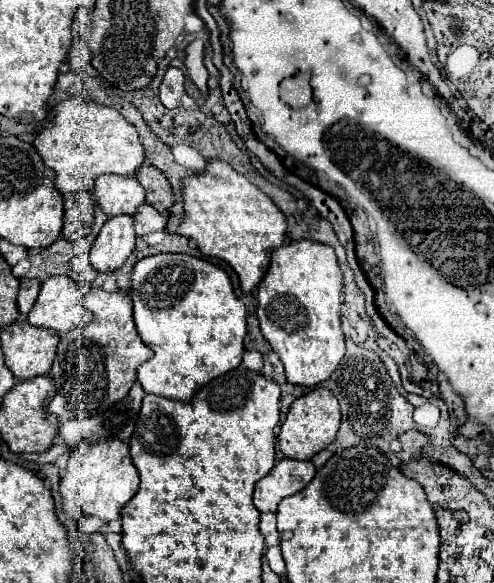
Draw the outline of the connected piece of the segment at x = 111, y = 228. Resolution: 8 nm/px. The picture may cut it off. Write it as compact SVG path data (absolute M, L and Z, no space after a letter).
M130 215L110 217L102 225L90 249L90 265L100 273L116 271L130 257L134 245L136 245L136 233L132 217Z

